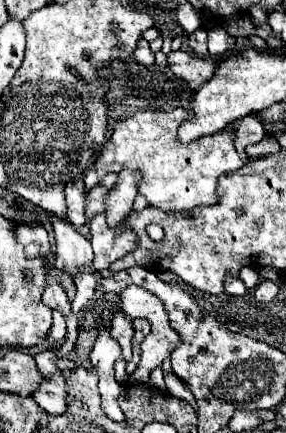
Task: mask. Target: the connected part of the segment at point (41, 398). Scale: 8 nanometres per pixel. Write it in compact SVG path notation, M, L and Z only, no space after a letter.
M55 372L51 378L45 378L35 390L33 400L53 416L67 412L67 384L61 372Z

